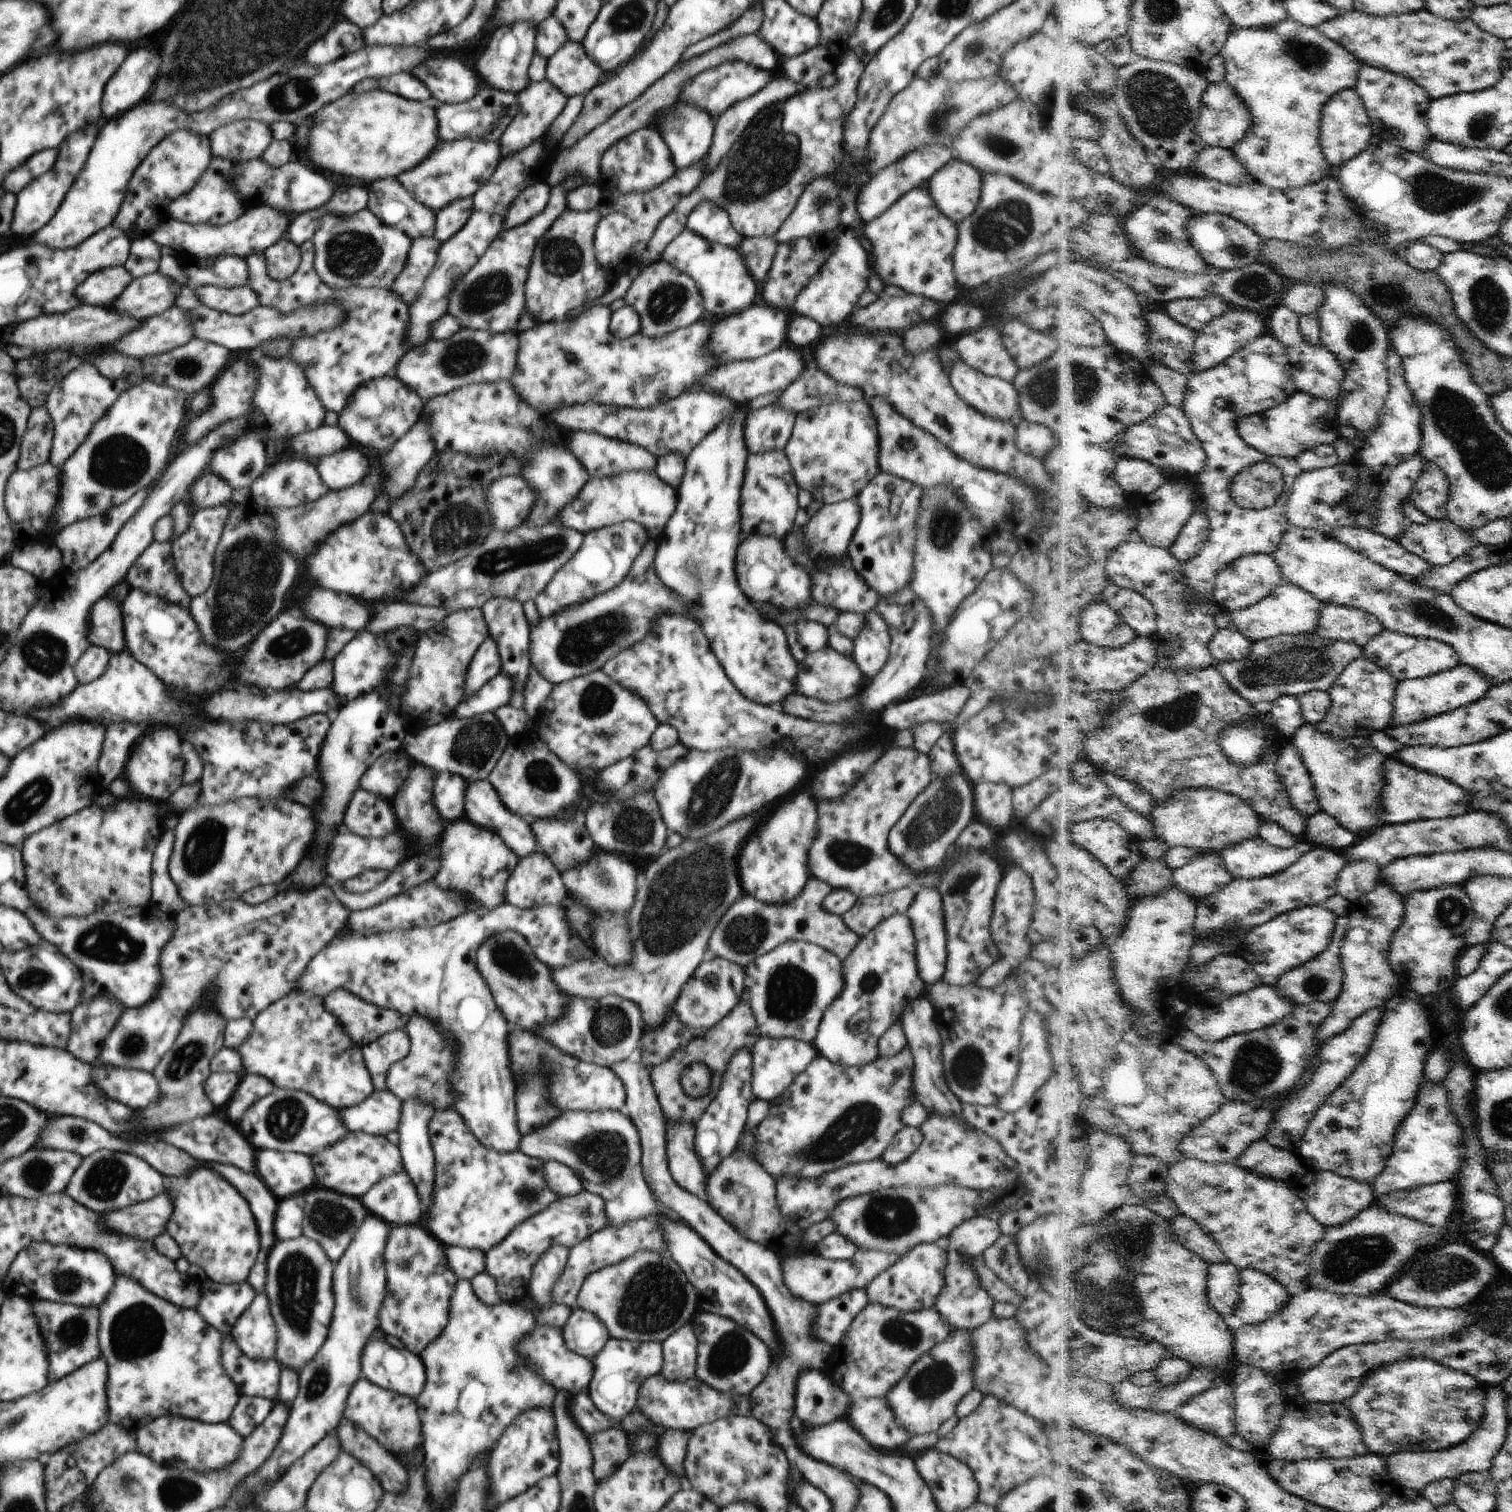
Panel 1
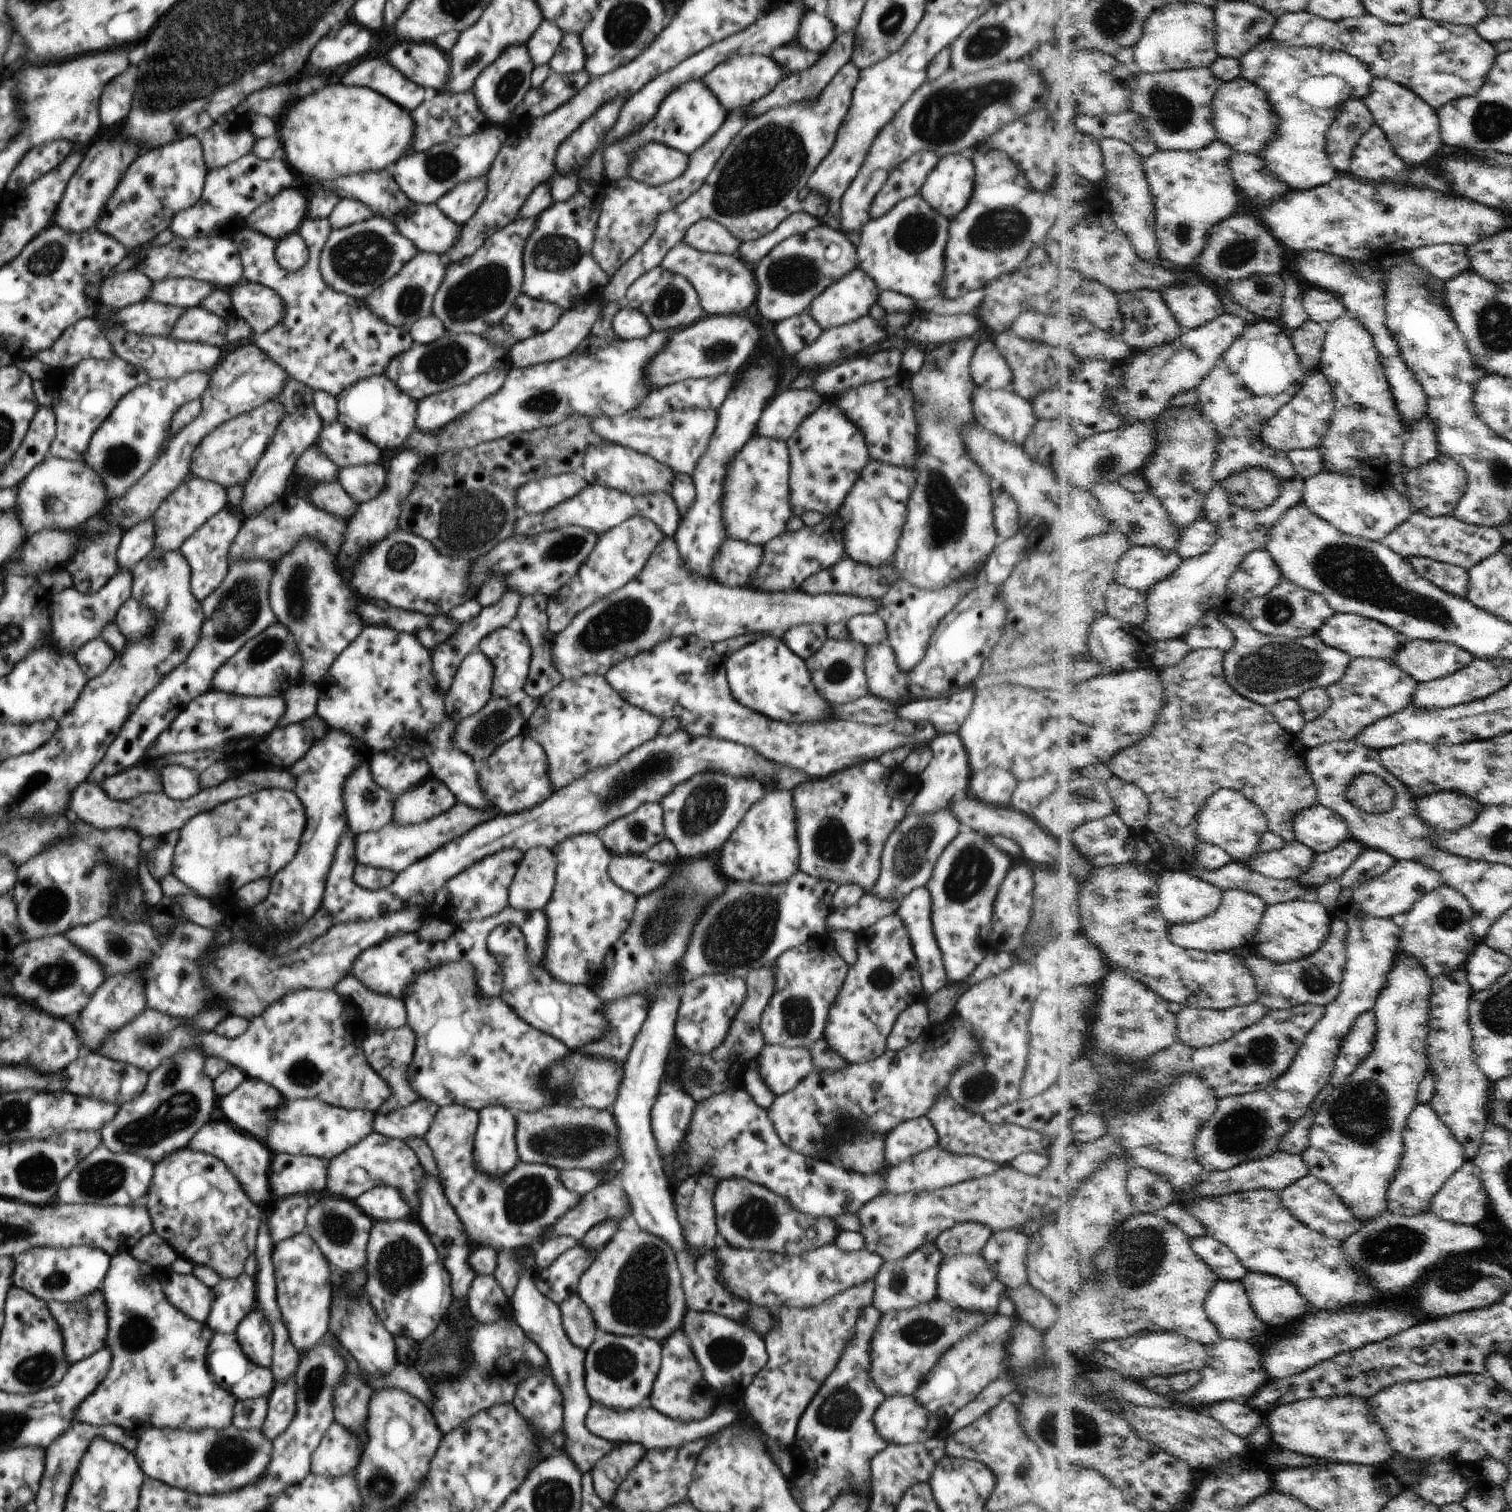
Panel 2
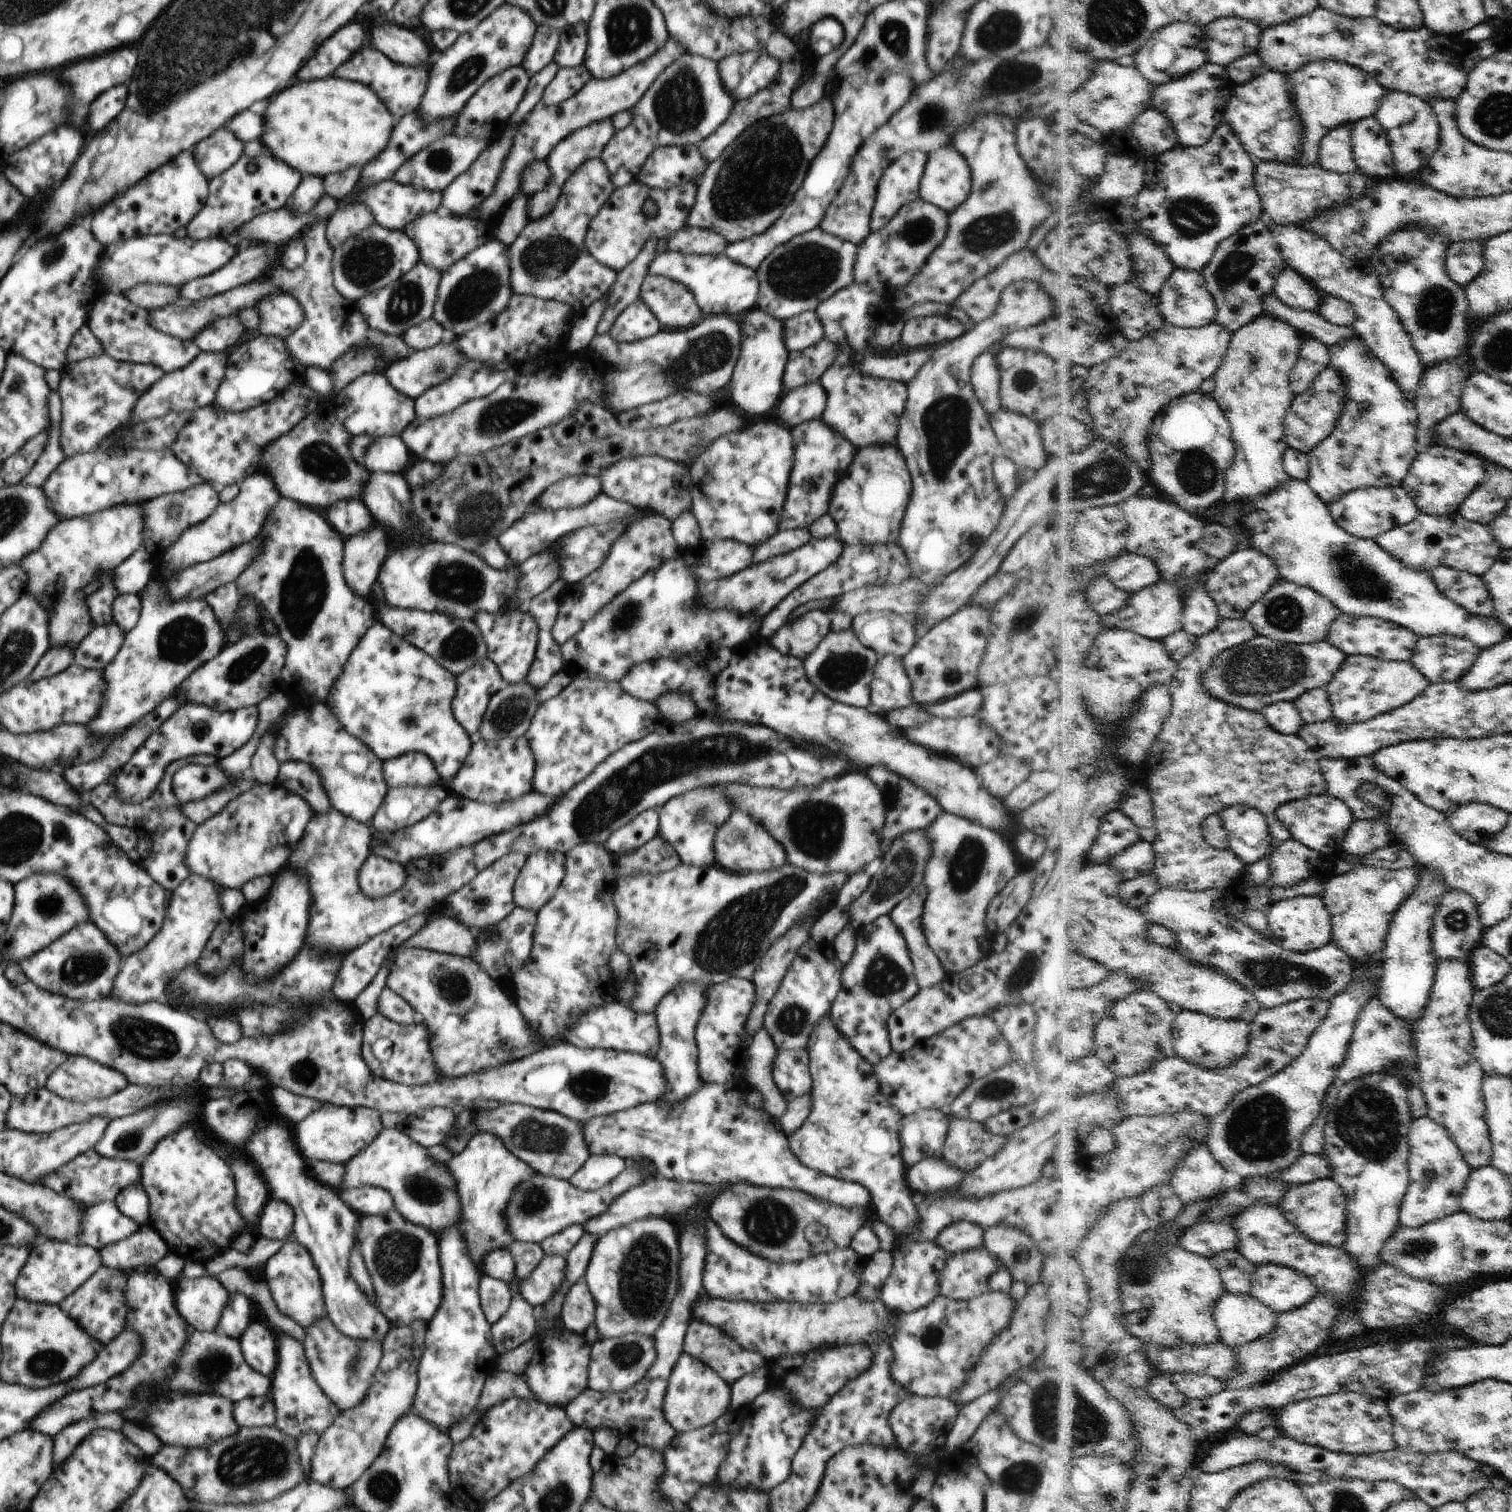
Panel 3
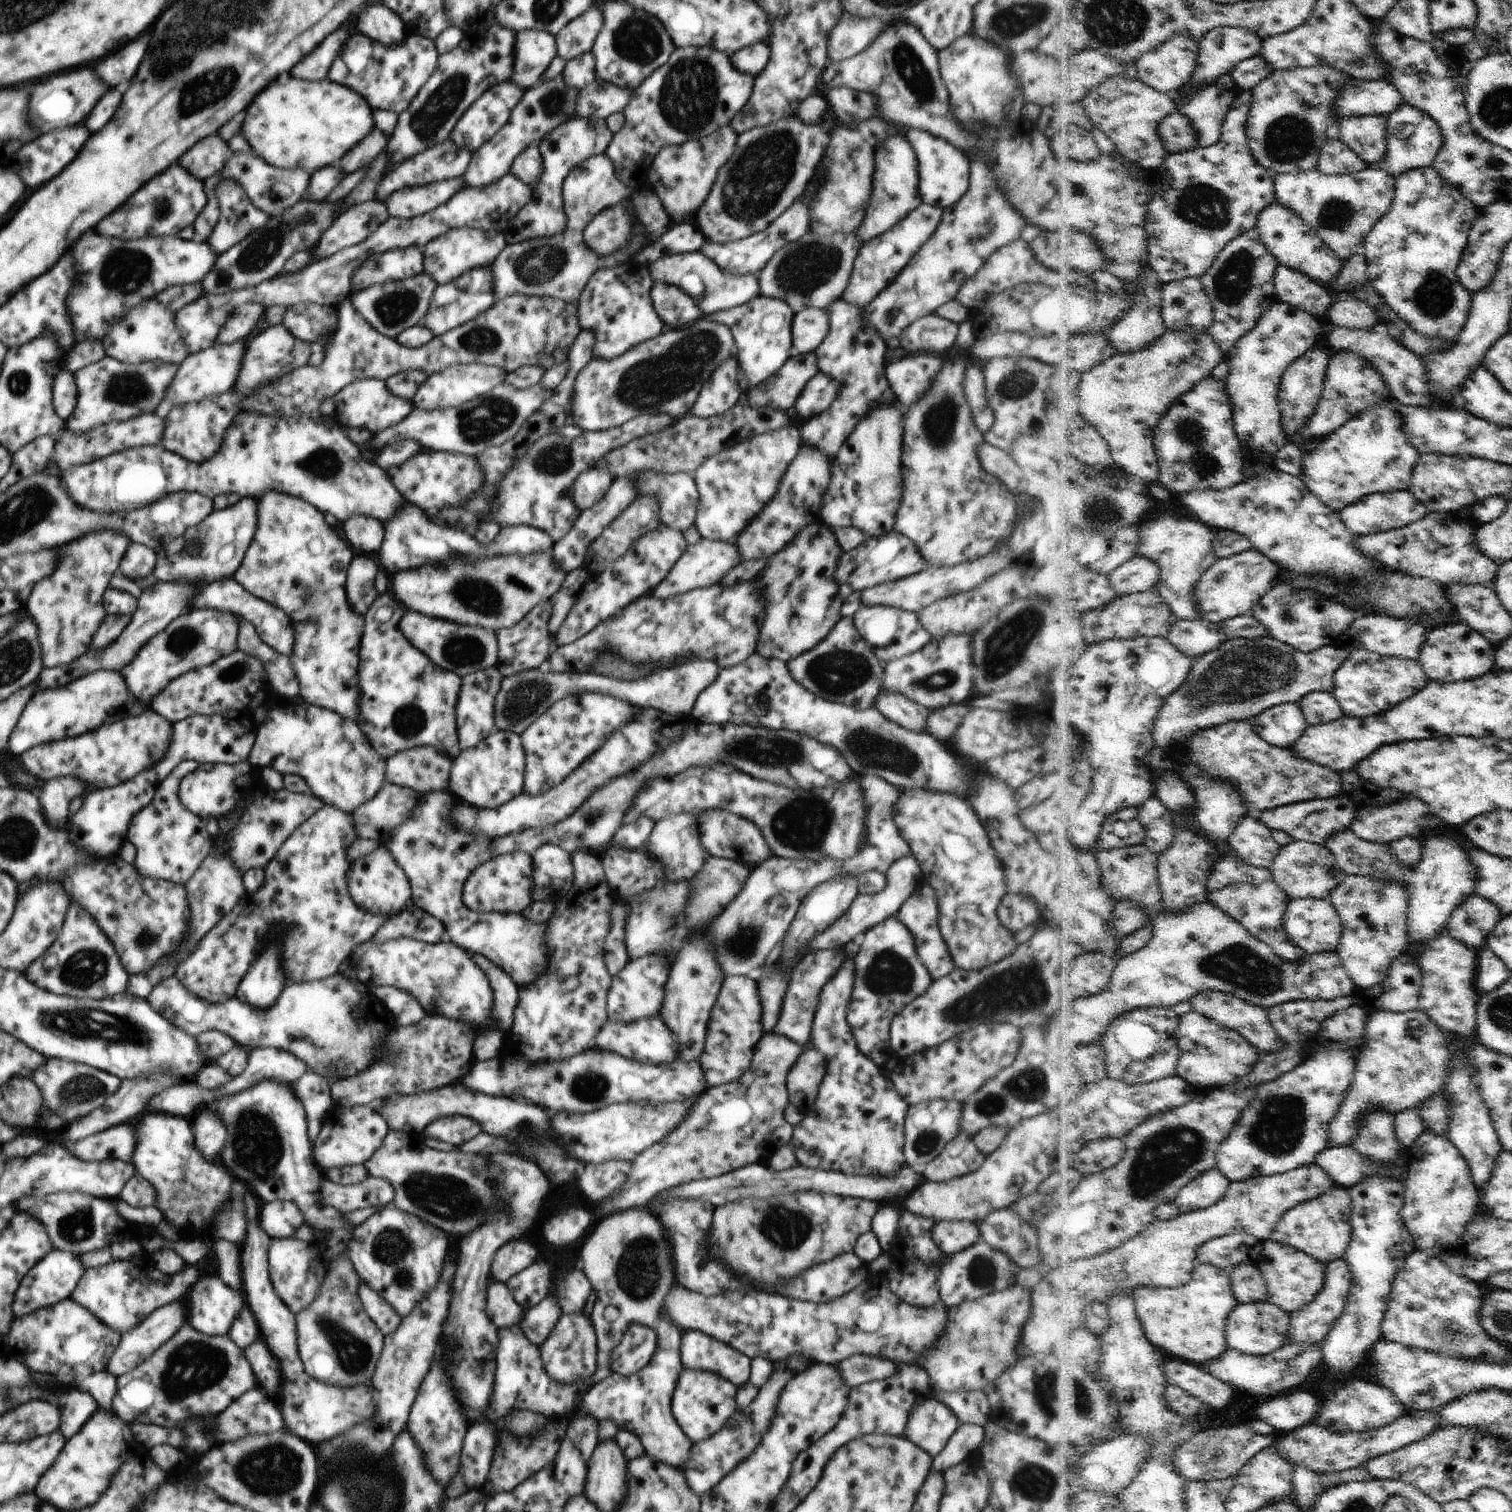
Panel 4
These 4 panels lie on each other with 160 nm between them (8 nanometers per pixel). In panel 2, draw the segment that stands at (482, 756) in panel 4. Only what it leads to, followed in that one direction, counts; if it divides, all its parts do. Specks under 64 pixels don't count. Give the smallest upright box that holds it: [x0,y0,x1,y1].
[476,731,556,814]

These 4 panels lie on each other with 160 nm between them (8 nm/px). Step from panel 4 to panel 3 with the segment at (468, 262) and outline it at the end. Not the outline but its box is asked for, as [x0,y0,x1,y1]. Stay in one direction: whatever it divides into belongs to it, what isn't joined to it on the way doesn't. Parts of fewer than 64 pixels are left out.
[403,211,492,273]

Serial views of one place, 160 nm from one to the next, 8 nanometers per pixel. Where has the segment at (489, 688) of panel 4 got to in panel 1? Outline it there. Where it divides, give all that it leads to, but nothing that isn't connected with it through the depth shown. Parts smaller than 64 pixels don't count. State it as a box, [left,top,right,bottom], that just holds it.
[462,637,502,701]

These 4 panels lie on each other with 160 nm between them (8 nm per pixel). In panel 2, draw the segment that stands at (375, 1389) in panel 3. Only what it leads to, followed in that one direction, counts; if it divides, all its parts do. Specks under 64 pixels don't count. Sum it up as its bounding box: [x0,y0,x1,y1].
[311,1420,361,1479]

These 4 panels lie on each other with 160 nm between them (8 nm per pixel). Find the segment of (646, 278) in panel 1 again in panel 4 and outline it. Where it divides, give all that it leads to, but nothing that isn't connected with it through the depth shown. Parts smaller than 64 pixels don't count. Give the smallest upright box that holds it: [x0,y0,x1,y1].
[650,282,703,328]

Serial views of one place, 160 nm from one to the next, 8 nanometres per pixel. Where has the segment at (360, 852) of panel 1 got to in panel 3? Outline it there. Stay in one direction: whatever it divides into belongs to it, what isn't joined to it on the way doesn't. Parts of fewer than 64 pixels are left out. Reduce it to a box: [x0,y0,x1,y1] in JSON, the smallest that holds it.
[371,790,557,866]

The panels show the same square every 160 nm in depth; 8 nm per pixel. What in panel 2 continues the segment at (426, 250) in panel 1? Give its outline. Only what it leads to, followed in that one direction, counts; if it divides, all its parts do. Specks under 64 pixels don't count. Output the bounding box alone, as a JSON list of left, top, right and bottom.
[364,251,446,328]

